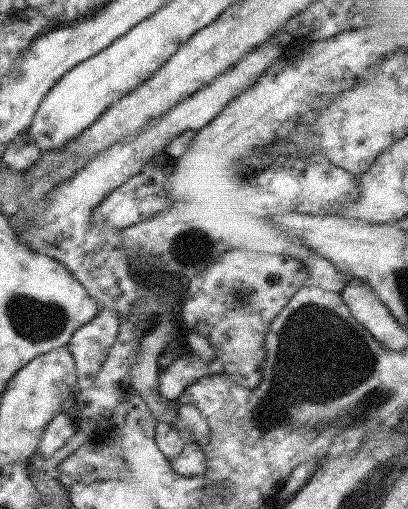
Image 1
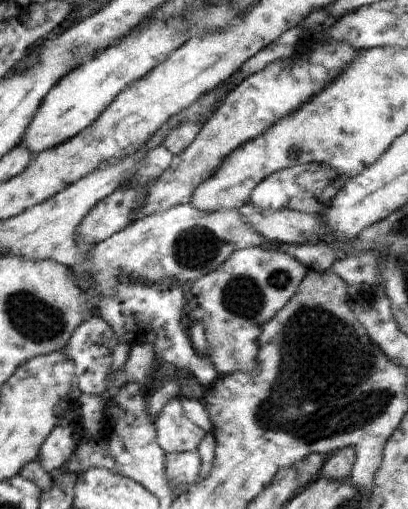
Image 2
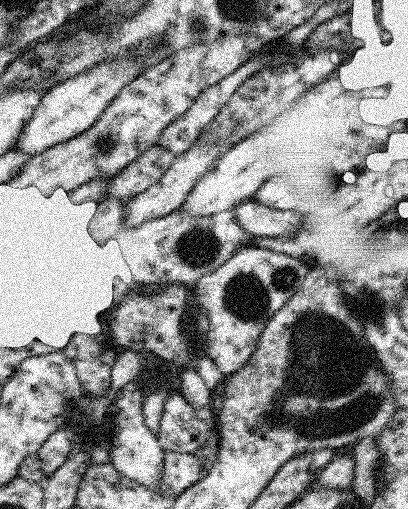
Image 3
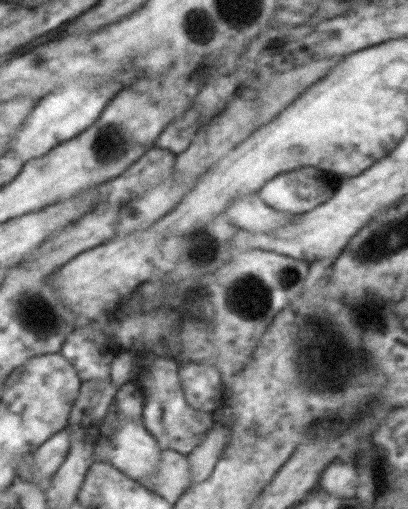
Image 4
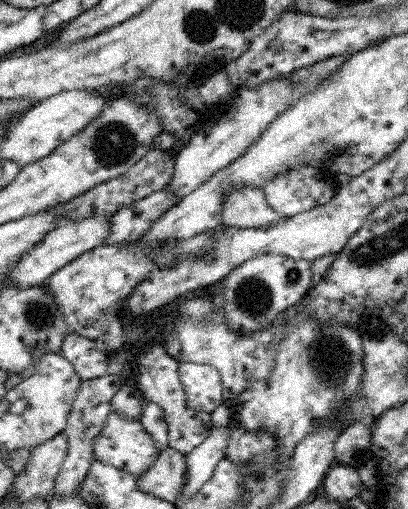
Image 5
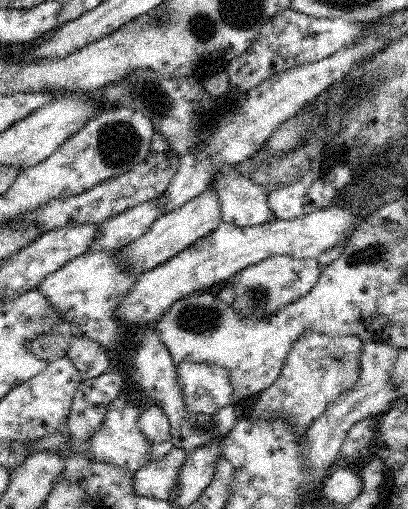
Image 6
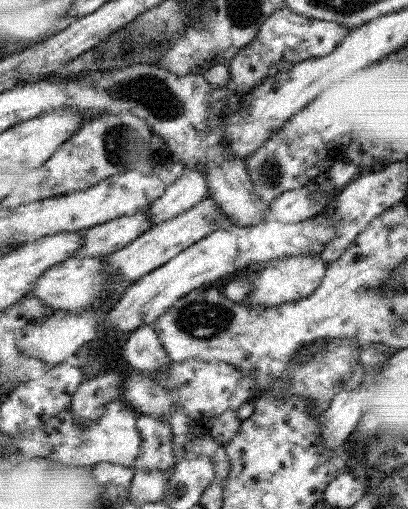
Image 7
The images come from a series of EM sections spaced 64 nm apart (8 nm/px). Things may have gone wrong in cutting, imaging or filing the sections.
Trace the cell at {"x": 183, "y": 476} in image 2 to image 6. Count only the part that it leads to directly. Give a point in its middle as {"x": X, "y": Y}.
{"x": 158, "y": 481}

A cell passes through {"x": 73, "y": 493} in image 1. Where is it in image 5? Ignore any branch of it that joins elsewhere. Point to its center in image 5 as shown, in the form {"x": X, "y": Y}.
{"x": 113, "y": 494}

